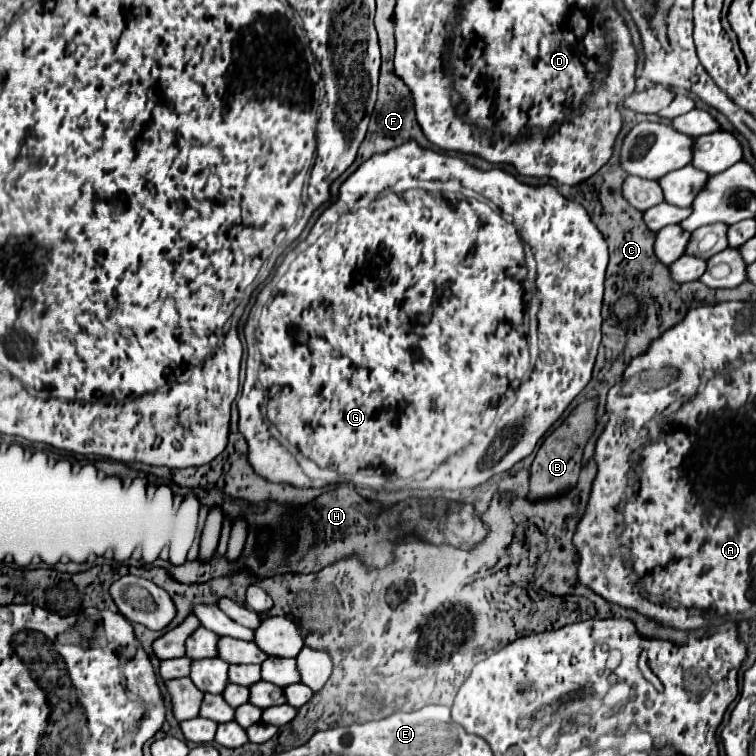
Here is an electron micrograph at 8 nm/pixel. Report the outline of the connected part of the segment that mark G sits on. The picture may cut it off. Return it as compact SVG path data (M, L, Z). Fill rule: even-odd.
M406 141L404 145L390 149L388 153L372 155L340 185L340 195L337 200L320 215L305 241L297 242L296 246L283 256L275 272L278 281L274 281L272 283L274 289L270 289L272 295L264 303L260 303L258 309L254 307L245 325L245 330L248 331L246 341L250 345L248 367L246 367L244 389L236 405L240 411L238 431L248 443L248 463L252 465L254 473L264 477L266 481L288 483L296 485L298 489L324 487L330 483L352 483L356 487L368 487L374 491L400 491L400 489L456 491L456 489L474 489L486 483L490 477L508 471L510 467L514 467L518 461L522 461L534 451L540 437L558 421L558 417L564 413L570 401L586 387L586 383L592 377L592 367L602 335L600 309L602 309L606 267L608 267L608 243L598 231L598 227L592 223L588 211L580 203L560 195L558 189L552 185L520 183L512 173L504 169L480 171L468 165L460 157L450 157L432 149L422 149L420 145L416 145L416 141ZM454 181L468 188L462 185L453 186ZM432 193L442 193L447 201L430 199L432 203L428 203L428 199L424 197L426 195L430 197ZM481 195L490 199L492 207L486 201L473 199ZM502 213L512 215L516 227L510 221L506 221ZM522 237L532 247L538 263L536 287L540 297L540 311L538 311L540 355L534 371L530 373L530 381L524 381L524 377L530 371L530 355L526 341L528 325L524 325L524 315L526 315L526 295L532 293L532 283L528 281L528 269L524 265ZM510 387L516 387L518 399L506 413L500 414L498 407L504 401L504 395Z

